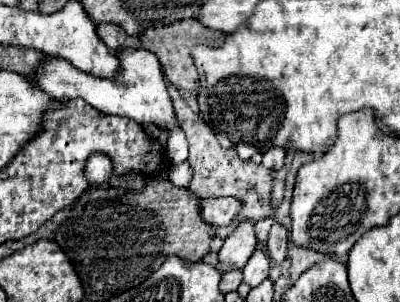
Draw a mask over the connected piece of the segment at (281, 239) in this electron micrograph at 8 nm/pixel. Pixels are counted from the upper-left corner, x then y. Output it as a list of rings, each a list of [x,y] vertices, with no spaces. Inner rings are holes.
[[[274,221],[272,229],[270,229],[270,237],[268,237],[268,257],[276,263],[284,261],[286,259],[286,249],[288,249],[288,243],[290,243],[290,237],[288,237],[288,231]]]

